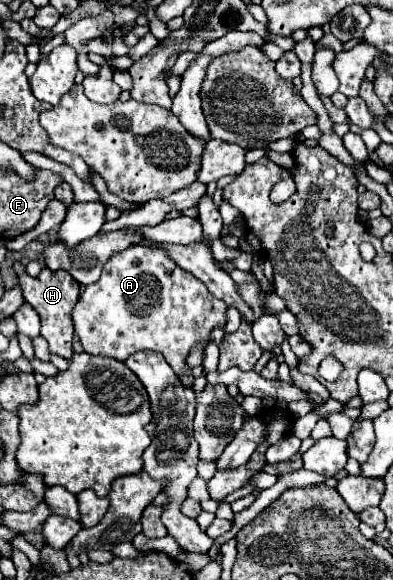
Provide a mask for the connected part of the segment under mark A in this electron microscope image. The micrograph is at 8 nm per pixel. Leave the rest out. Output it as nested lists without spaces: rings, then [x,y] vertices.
[[[132,245],[124,253],[114,255],[102,269],[102,277],[98,283],[84,287],[78,303],[72,309],[72,323],[78,335],[82,349],[90,355],[106,355],[118,361],[126,361],[132,353],[138,351],[156,351],[162,353],[168,365],[174,369],[176,377],[180,377],[182,385],[192,387],[194,375],[186,365],[186,357],[192,345],[210,341],[210,331],[216,325],[226,323],[226,303],[210,295],[206,285],[198,281],[192,273],[178,269],[174,261],[166,257],[162,249],[146,249],[142,245]]]

